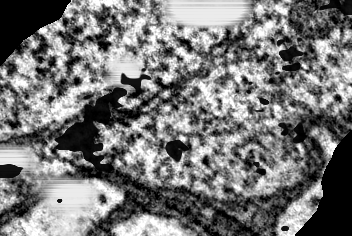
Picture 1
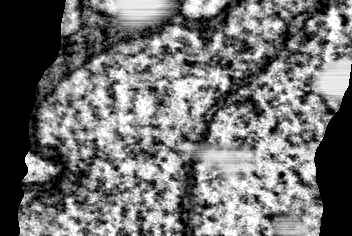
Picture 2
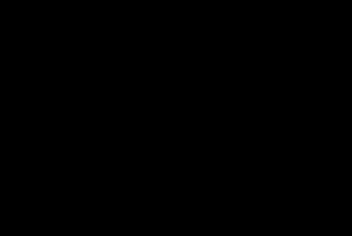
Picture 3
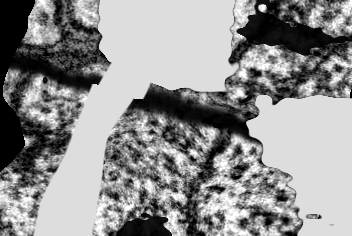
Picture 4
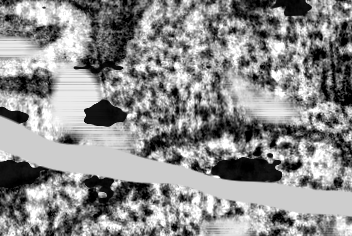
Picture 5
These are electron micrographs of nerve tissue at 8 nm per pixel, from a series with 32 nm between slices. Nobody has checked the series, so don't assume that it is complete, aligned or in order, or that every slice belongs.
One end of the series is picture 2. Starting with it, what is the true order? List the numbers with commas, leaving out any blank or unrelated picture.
2, 4, 5, 1

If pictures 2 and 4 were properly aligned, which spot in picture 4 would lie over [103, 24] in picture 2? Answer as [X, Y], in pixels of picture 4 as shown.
[88, 35]

